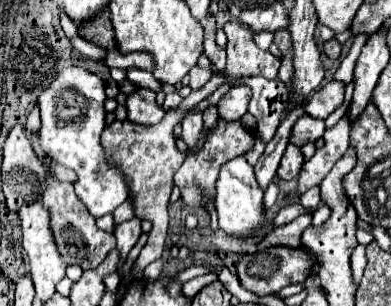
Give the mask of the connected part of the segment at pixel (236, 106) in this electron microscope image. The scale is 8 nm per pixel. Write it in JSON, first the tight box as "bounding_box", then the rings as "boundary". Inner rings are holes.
{"bounding_box":[217,86,251,120],"boundary":[[[235,86],[231,88],[217,104],[219,116],[225,120],[241,120],[241,116],[247,112],[247,106],[251,102],[251,88],[249,86]]]}

